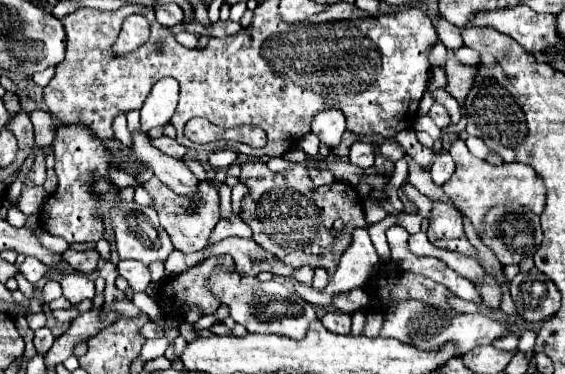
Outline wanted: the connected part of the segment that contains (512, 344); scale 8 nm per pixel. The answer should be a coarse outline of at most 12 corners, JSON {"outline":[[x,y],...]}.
{"outline":[[520,331],[496,339],[492,345],[504,351],[518,351]]}

